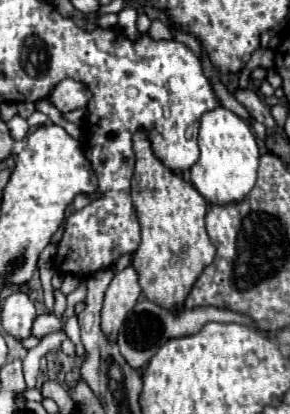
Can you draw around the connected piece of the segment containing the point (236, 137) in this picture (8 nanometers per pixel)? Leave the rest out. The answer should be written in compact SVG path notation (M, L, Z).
M217 105L213 111L201 117L197 141L199 141L201 155L189 171L189 181L195 185L195 189L207 199L209 205L233 203L245 199L255 185L257 159L259 159L257 141L249 123L243 121L233 111Z

